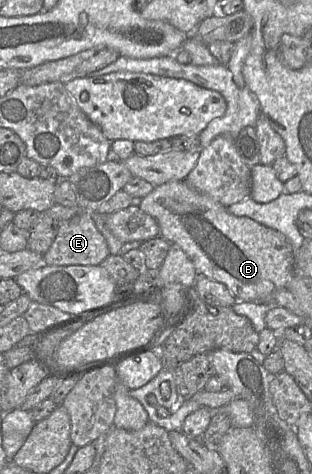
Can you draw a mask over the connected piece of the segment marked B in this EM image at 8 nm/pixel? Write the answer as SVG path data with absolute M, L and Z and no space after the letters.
M184 180L156 186L145 197L133 198L133 205L157 221L159 235L170 244L179 246L186 253L199 276L224 284L236 300L254 302L264 299L275 290L289 289L296 253L287 237L249 217L233 215L227 207L210 196L191 188Z

